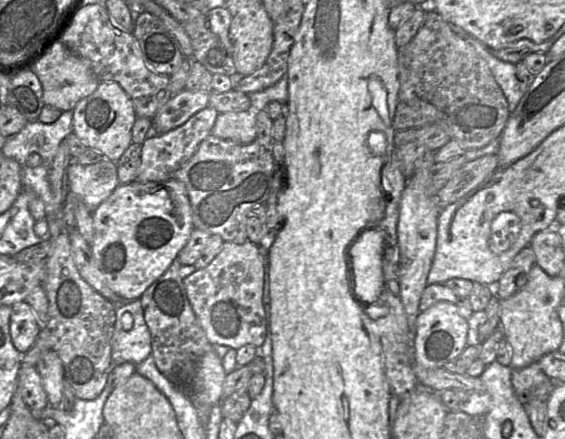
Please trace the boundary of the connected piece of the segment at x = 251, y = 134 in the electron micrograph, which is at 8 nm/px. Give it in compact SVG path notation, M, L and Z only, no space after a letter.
M258 111L218 113L211 135L238 144L249 144L257 138Z

